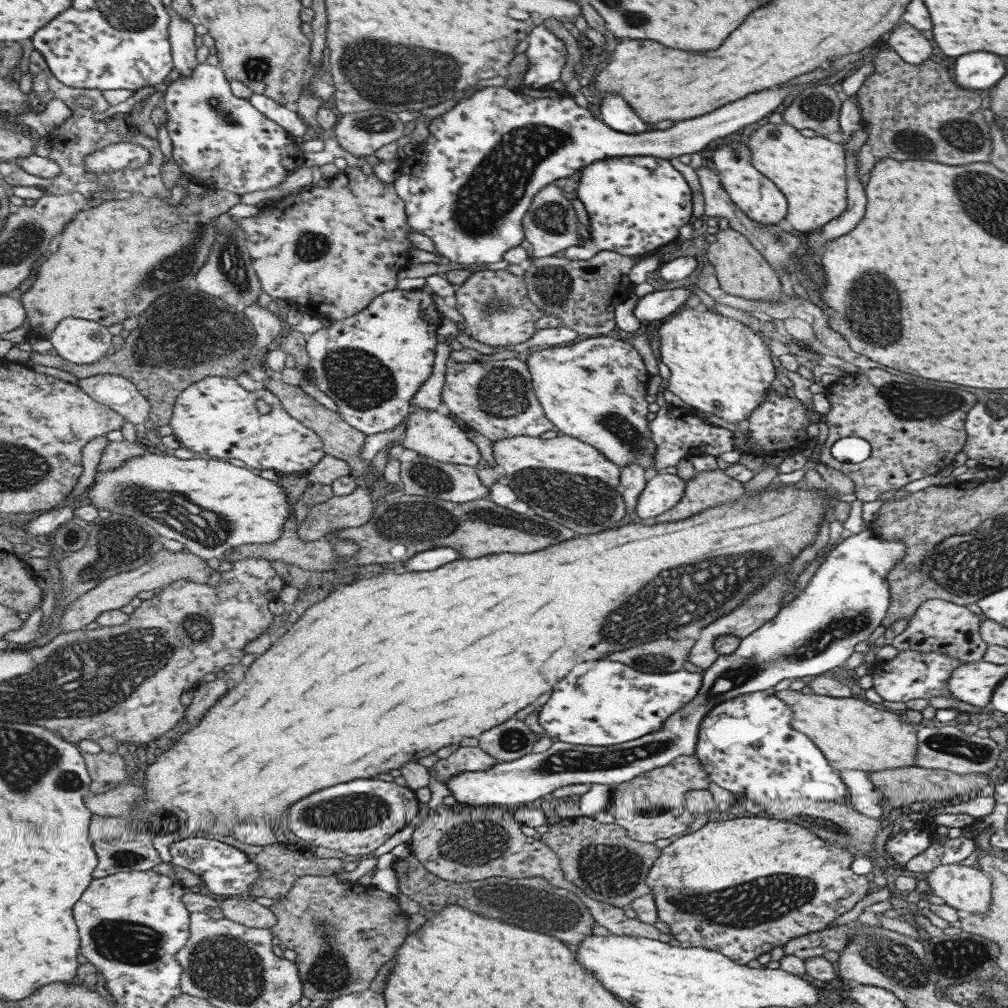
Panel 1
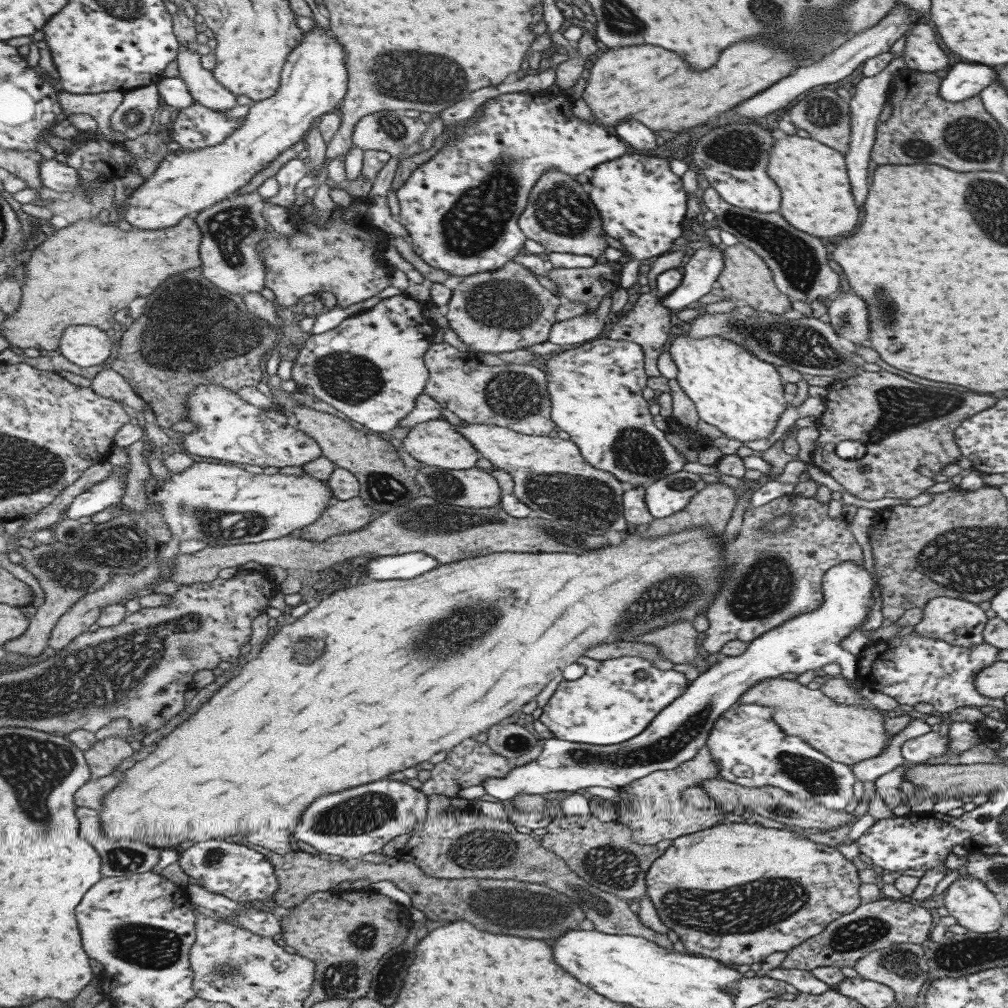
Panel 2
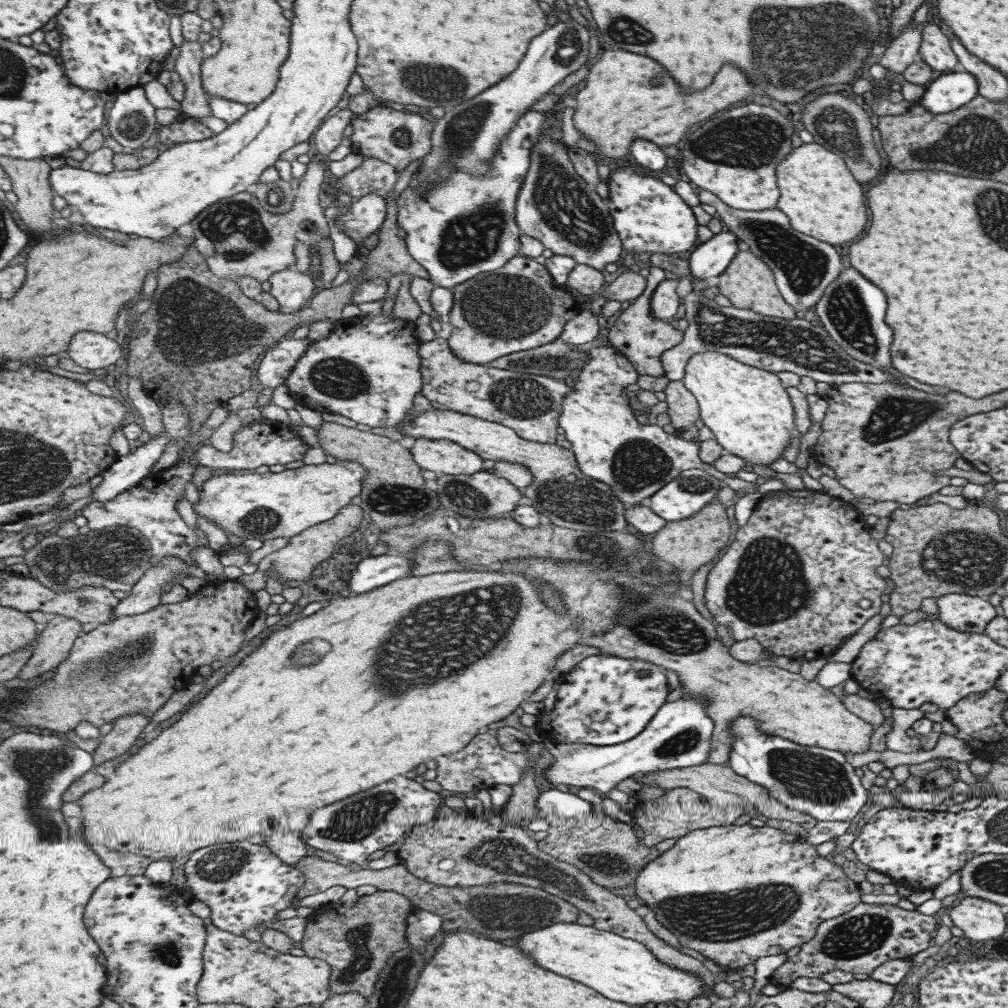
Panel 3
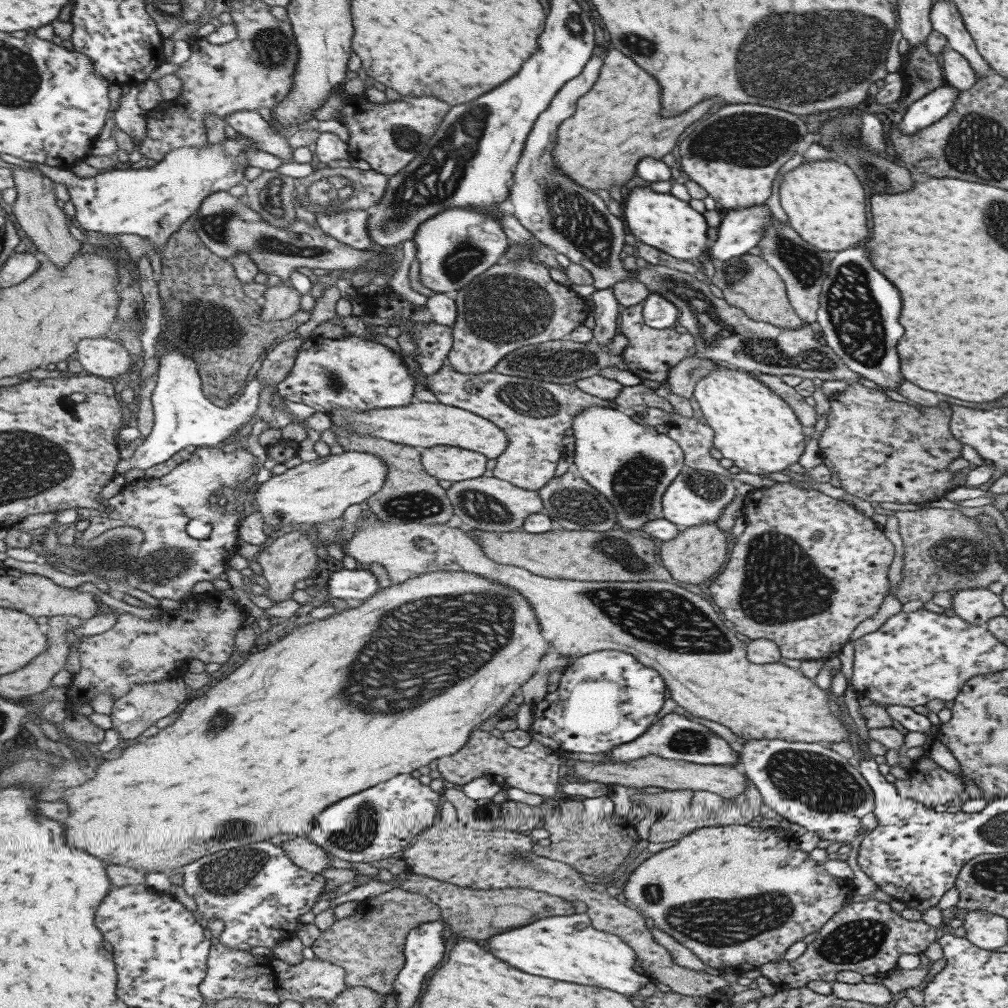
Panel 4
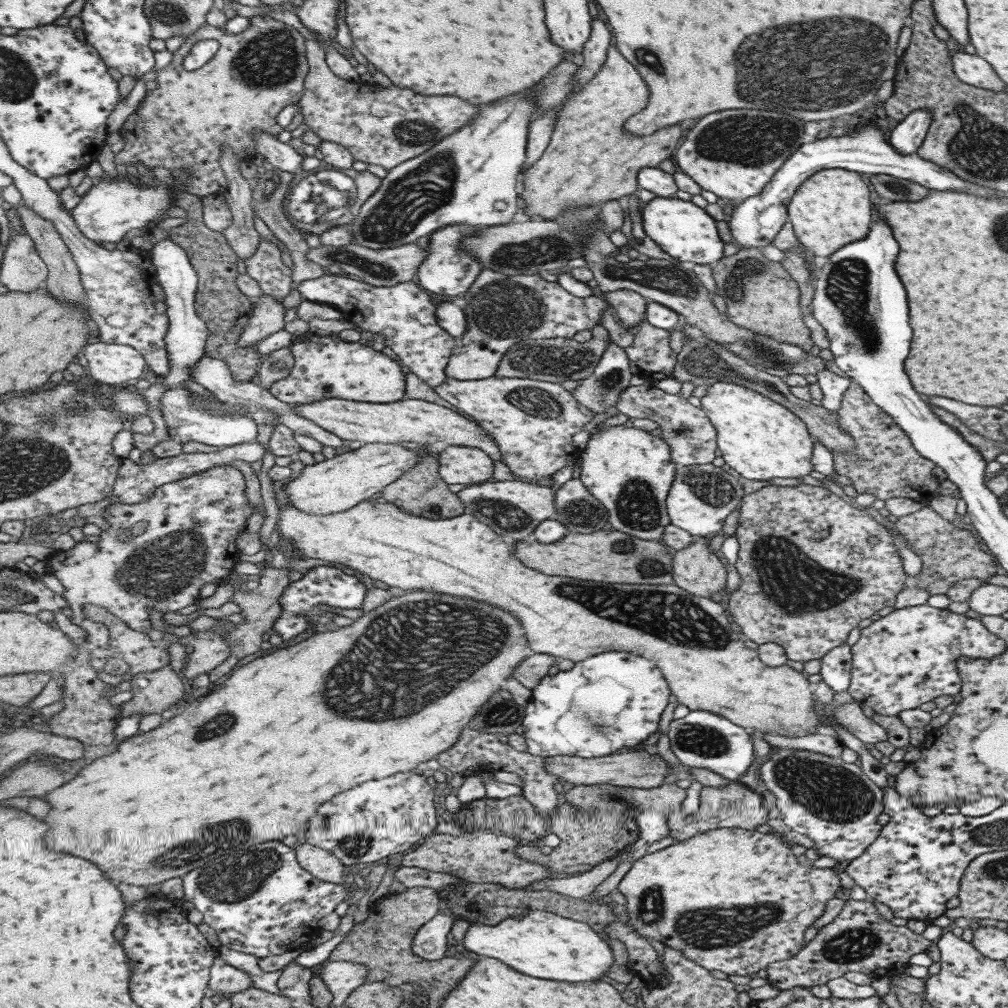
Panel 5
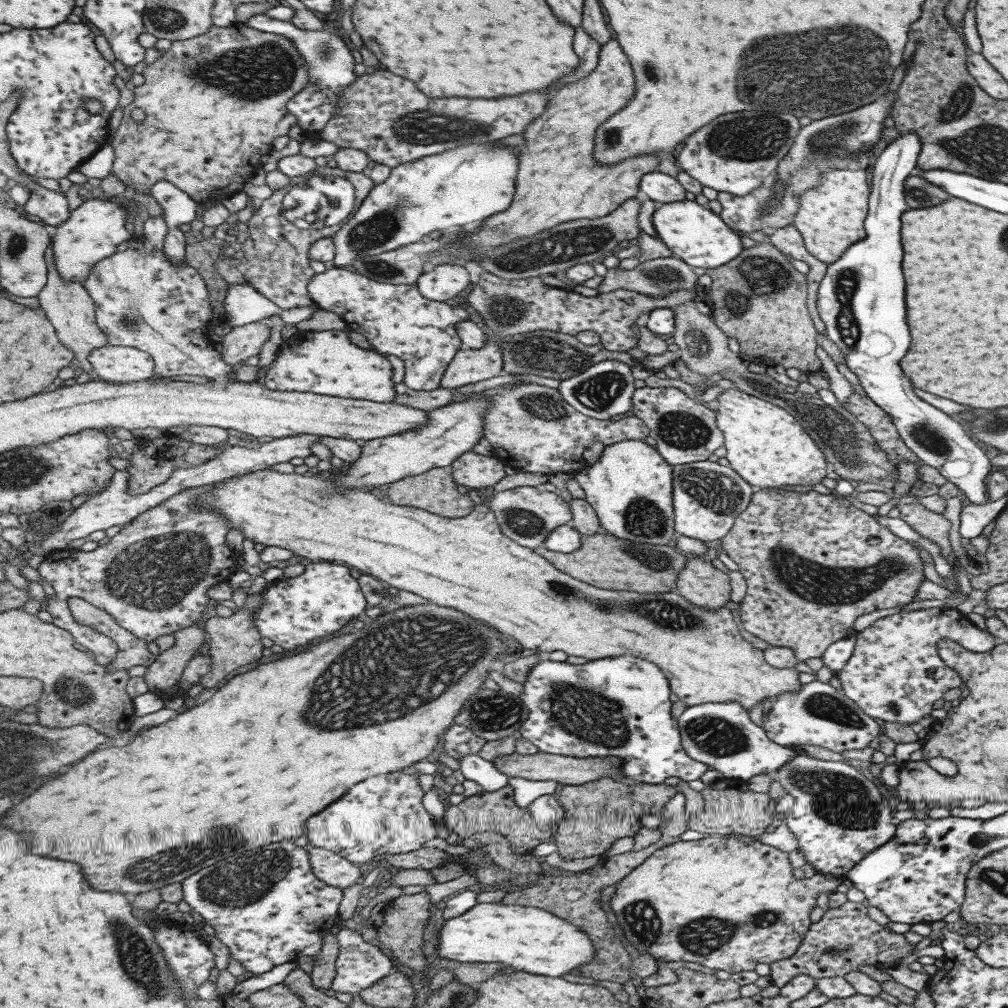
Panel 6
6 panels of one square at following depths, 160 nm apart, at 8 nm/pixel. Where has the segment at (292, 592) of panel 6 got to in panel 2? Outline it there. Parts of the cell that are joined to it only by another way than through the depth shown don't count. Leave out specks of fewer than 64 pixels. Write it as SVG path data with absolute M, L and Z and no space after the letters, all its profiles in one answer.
M422 552L405 553L395 556L375 556L367 558L365 572L373 580L395 580L395 578L415 578L437 566L437 559Z

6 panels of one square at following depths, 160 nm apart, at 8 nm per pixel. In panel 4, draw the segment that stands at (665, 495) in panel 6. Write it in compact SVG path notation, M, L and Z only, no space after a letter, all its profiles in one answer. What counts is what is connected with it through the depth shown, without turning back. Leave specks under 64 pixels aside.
M590 406L581 409L572 420L570 434L574 438L573 461L571 469L589 486L600 492L615 509L617 526L625 531L639 530L649 520L662 517L661 495L669 483L684 467L683 453L679 445L671 437L655 431L654 426L635 423L629 412L617 407Z

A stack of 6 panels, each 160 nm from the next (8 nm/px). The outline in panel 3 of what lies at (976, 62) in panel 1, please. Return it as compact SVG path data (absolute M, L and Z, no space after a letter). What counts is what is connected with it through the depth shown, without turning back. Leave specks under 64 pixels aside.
M970 72L941 73L923 91L916 107L932 115L962 107L978 94L978 84Z

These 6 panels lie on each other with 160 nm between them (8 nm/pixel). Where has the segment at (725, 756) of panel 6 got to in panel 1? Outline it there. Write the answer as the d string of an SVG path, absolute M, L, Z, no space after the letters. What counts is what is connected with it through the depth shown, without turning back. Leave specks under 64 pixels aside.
M862 530L857 534L846 536L842 542L828 553L825 560L815 570L813 576L794 599L781 607L777 614L756 628L751 634L739 641L737 648L729 654L720 654L707 667L702 674L702 683L698 693L683 708L674 712L663 721L661 729L641 738L626 741L620 744L605 747L583 746L555 742L544 752L539 754L525 754L512 762L497 763L487 770L463 771L447 780L447 790L451 793L450 801L473 806L491 806L516 810L524 804L537 803L539 798L552 793L561 786L571 784L603 784L613 786L632 780L642 772L663 768L671 763L671 760L679 756L694 754L697 743L697 732L703 716L716 704L735 698L736 696L772 689L779 680L789 678L799 679L802 676L815 676L825 671L837 671L837 666L843 664L853 650L857 642L863 642L881 625L885 616L890 592L886 576L892 570L892 566L904 555L904 544L901 541L884 541L879 535L874 535L869 530Z

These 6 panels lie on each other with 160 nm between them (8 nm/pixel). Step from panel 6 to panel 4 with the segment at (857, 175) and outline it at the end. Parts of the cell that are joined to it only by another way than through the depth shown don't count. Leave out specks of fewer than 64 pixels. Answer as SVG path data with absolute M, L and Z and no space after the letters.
M837 159L800 163L792 170L785 172L777 186L781 208L785 211L788 225L811 247L821 252L834 254L853 247L853 244L867 238L869 230L865 226L865 192L854 172L845 163Z

